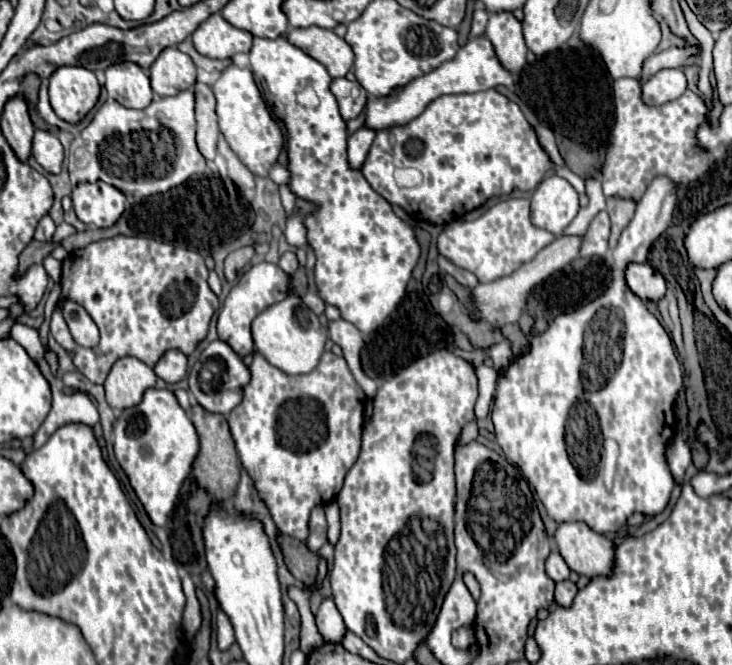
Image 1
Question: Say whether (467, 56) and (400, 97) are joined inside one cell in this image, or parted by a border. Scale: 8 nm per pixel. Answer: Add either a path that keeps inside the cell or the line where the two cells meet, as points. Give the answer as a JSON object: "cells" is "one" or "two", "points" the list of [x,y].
{"cells":"one","points":[[435,79]]}

